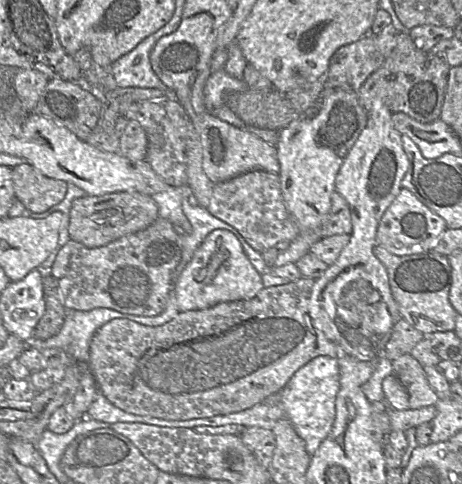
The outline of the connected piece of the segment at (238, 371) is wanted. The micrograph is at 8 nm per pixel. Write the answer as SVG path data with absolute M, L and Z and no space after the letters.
M301 277L285 285L264 287L252 299L223 302L205 309L180 312L174 319L161 326L145 326L126 318L113 319L105 323L94 333L91 339L87 362L97 384L97 393L101 392L109 402L127 413L164 420L191 420L238 413L263 402L267 397L280 392L302 366L318 356L338 359L349 355L360 360L376 361L378 352L374 349L374 345L363 334L358 333L355 328L349 326L345 330L346 337L341 335L341 343L337 345L330 341L316 325L309 308L314 283L315 279Z

